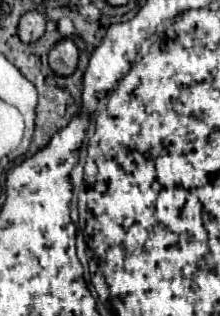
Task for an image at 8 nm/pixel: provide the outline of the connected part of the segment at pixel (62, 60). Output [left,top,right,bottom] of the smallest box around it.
[48,38,78,76]

